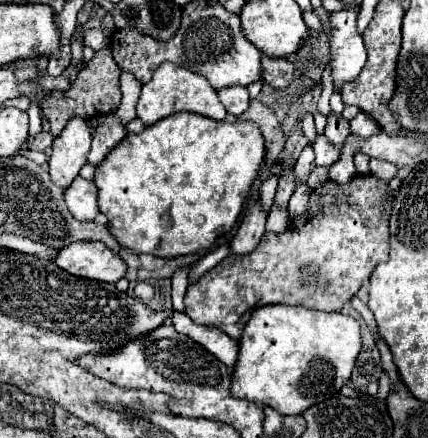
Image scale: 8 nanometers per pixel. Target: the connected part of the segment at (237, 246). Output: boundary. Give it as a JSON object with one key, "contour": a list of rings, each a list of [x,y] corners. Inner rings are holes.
{"contour":[[[253,203],[247,209],[247,213],[245,213],[245,217],[243,217],[233,241],[231,241],[229,255],[243,257],[245,253],[251,253],[265,233],[265,219],[267,219],[267,215],[263,213],[261,203]]]}

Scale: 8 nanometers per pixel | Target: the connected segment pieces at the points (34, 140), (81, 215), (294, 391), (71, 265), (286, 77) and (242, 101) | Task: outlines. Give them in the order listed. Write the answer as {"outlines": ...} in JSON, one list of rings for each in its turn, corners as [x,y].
{"outlines":[[[[39,133],[35,137],[29,137],[27,145],[33,151],[45,151],[45,153],[49,153],[51,145],[53,145],[53,135],[51,133]]],[[[77,177],[69,185],[69,189],[65,191],[65,203],[71,215],[79,221],[95,221],[95,217],[99,215],[97,187],[93,181],[85,181],[83,177]]],[[[291,305],[255,309],[239,339],[239,357],[231,393],[267,405],[281,415],[301,415],[311,405],[333,397],[349,381],[361,351],[359,321],[341,311],[323,313]]],[[[79,241],[65,245],[51,261],[75,277],[105,283],[117,283],[127,269],[125,261],[101,241]]],[[[263,55],[261,65],[263,65],[263,81],[269,83],[273,89],[287,89],[297,75],[297,69],[287,59],[275,59]]],[[[239,85],[219,91],[219,99],[225,105],[227,113],[231,113],[235,117],[239,117],[249,107],[249,91],[247,89],[239,89]]]]}

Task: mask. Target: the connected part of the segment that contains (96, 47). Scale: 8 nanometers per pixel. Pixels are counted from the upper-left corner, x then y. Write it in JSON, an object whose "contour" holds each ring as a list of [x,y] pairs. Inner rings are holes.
{"contour":[[[89,31],[85,35],[85,41],[87,41],[87,47],[91,47],[93,51],[101,51],[107,47],[107,37],[101,31]]]}

